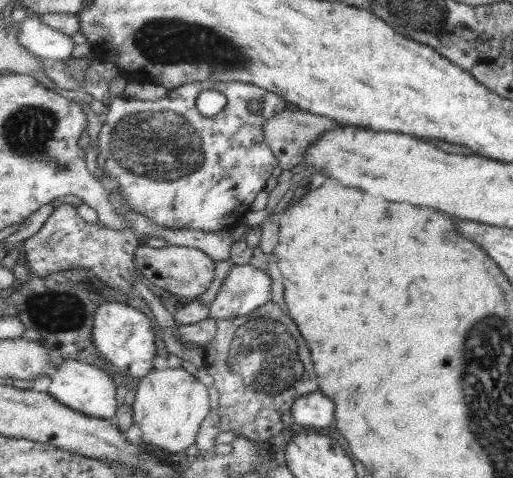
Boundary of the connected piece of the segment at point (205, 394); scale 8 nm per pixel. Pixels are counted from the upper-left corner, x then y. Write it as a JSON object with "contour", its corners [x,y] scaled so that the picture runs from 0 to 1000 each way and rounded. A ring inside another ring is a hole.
{"contour":[[[335,766],[288,780],[273,793],[265,818],[257,849],[261,885],[275,904],[273,923],[298,929],[327,950],[355,948],[384,927],[394,885],[421,841],[417,818],[386,797],[386,789],[357,770],[339,772]]]}

